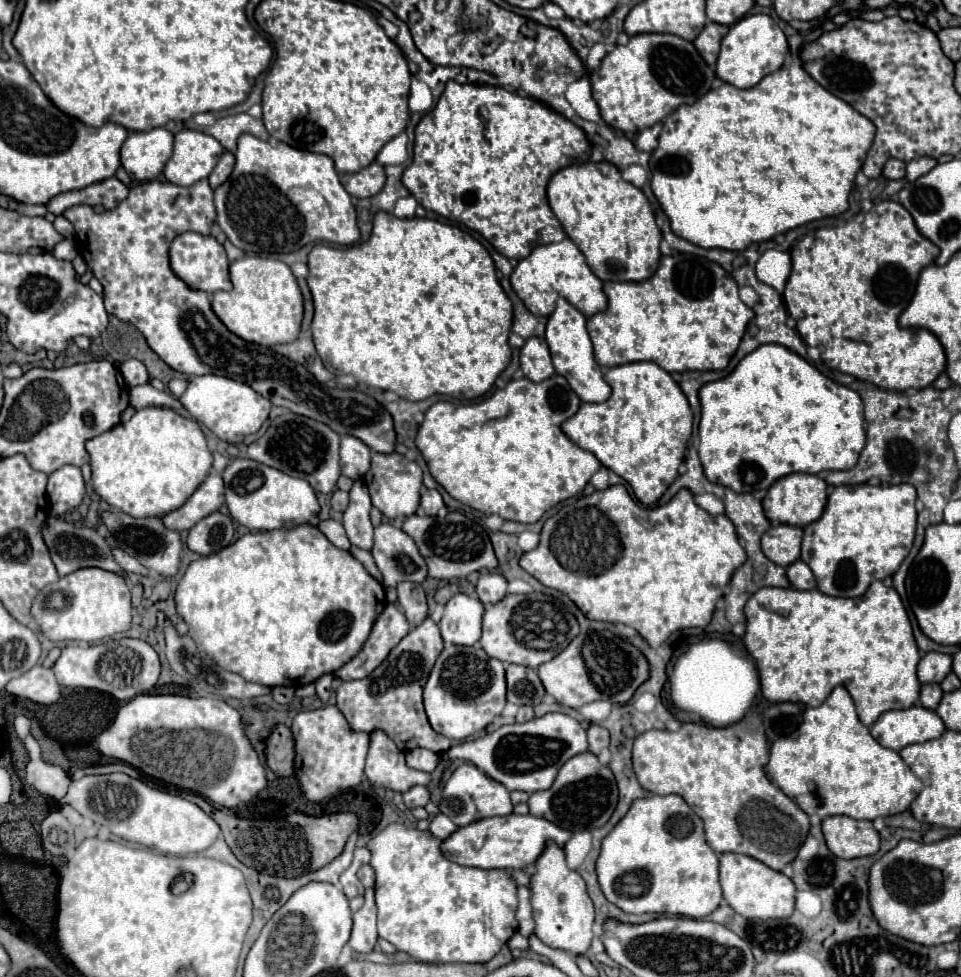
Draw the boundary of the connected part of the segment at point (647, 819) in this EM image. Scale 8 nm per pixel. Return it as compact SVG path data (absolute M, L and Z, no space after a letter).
M677 794L635 800L627 816L603 840L597 860L597 876L607 900L629 914L653 912L667 916L705 918L717 910L723 898L719 884L719 856L705 842L703 820Z

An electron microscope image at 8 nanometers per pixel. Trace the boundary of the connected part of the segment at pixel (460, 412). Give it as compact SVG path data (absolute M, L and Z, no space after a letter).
M553 374L543 382L531 382L527 378L511 380L503 390L495 390L489 398L477 404L457 406L455 410L451 402L433 404L425 412L415 444L421 450L431 476L455 500L483 514L497 514L505 520L537 522L555 504L577 496L601 468L595 454L579 448L561 430L561 424L571 418L579 406L579 396L561 374Z

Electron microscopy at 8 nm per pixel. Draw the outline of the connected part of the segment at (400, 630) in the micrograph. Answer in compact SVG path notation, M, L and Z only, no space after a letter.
M387 604L381 616L375 620L365 646L353 660L341 666L335 674L341 680L361 680L369 676L387 658L391 648L395 648L401 642L401 638L409 632L409 628L411 626L405 614L397 606Z

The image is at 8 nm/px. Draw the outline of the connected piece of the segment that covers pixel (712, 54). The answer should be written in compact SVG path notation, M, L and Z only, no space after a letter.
M707 22L703 32L697 36L695 40L695 48L699 48L699 54L703 56L703 60L709 66L715 66L717 56L719 56L719 48L721 48L721 40L723 36L729 32L727 26L723 24L715 24L715 22Z

